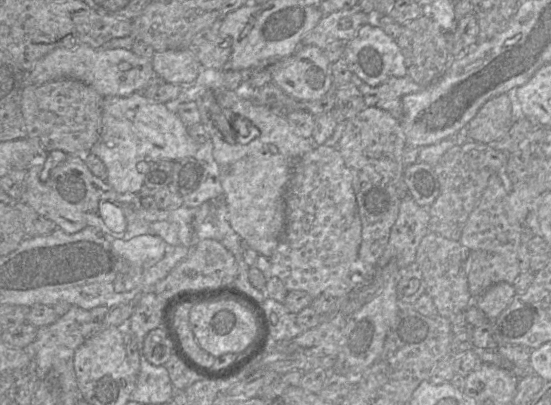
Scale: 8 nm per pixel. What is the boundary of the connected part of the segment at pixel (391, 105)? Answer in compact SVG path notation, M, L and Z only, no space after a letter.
M352 74L351 82L362 93L367 107L383 109L398 121L403 115L402 97L424 89L423 86L417 84L409 75L390 77L375 87L369 86L355 74Z

